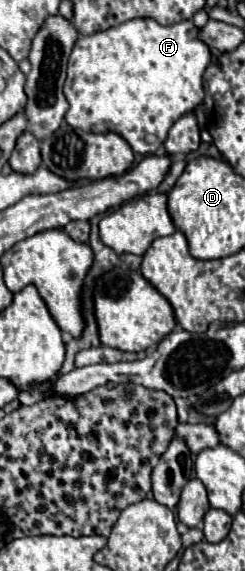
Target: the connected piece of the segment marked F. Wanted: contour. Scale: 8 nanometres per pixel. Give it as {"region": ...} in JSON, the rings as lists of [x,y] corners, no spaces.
{"region":[[[131,19],[95,35],[79,35],[65,79],[65,97],[69,101],[65,121],[91,133],[119,133],[135,153],[151,155],[165,143],[169,127],[203,101],[203,73],[209,61],[211,51],[199,39],[199,29],[193,21],[159,25],[153,19]]]}

